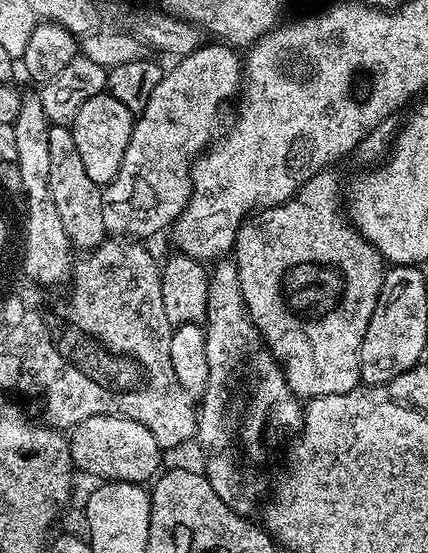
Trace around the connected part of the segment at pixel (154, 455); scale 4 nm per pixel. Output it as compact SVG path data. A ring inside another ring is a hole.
M120 416L85 418L70 429L69 443L72 465L78 471L80 468L91 476L100 476L98 479L103 482L124 480L130 484L143 484L160 471L161 449L157 438L153 438L153 434L149 434L149 430L141 426L141 422L133 422L129 418Z

